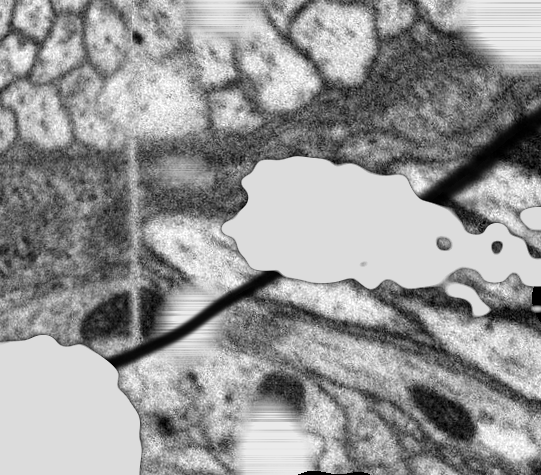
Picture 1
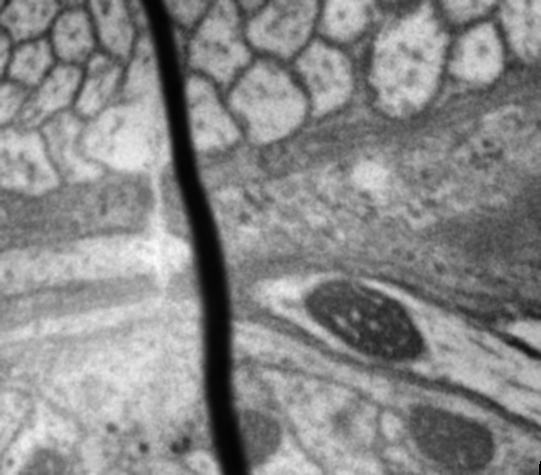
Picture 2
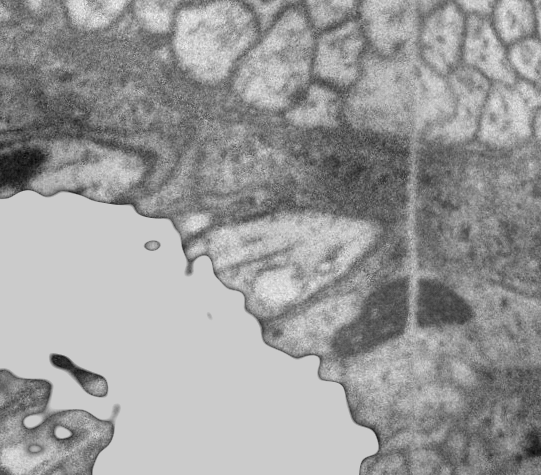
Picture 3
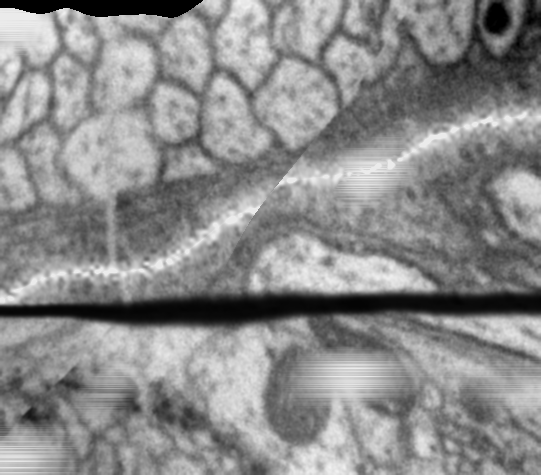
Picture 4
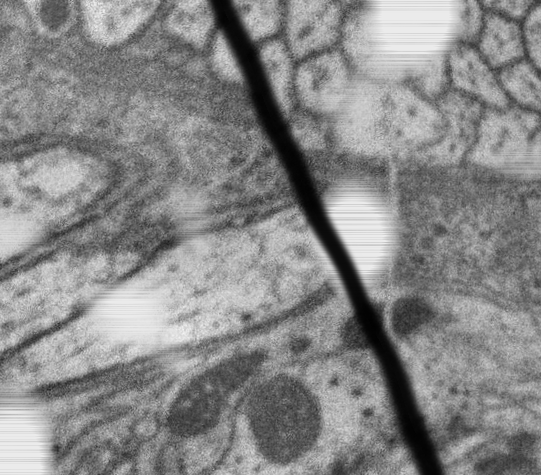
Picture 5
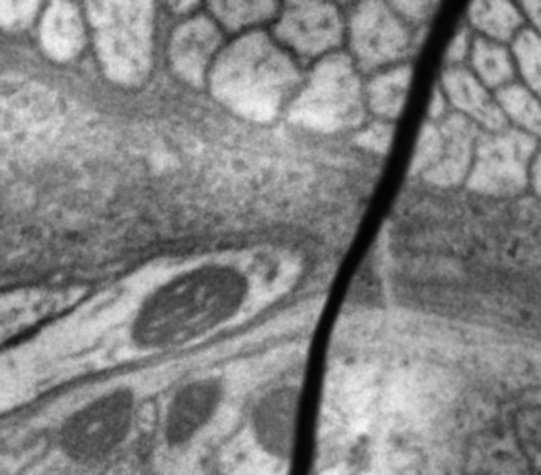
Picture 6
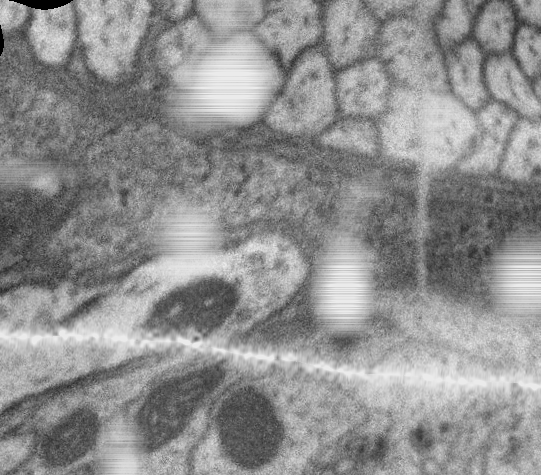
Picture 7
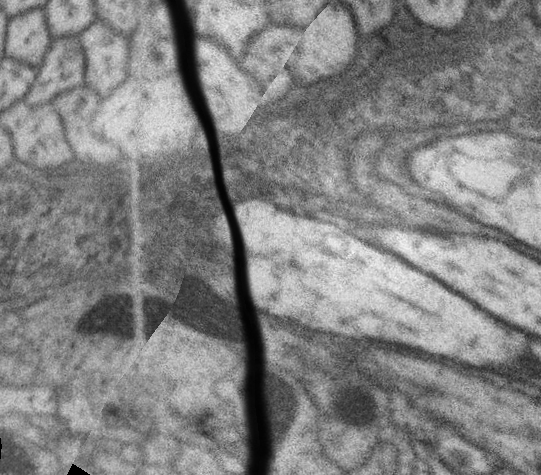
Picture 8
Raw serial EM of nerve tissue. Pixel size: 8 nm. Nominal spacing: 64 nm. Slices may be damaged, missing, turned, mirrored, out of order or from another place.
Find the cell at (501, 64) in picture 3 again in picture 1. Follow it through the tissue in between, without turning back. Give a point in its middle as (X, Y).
(64, 50)

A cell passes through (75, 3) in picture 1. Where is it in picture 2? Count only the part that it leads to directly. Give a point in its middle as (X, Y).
(73, 38)

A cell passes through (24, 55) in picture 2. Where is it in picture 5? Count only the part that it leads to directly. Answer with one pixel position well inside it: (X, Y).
(500, 44)

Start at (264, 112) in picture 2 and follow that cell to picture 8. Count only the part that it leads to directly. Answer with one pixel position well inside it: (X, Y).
(322, 37)

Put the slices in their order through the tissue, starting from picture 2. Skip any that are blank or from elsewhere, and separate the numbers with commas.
2, 6, 7, 4, 5, 8, 3, 1

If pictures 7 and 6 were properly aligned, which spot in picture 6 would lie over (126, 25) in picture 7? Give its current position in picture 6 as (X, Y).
(132, 13)

